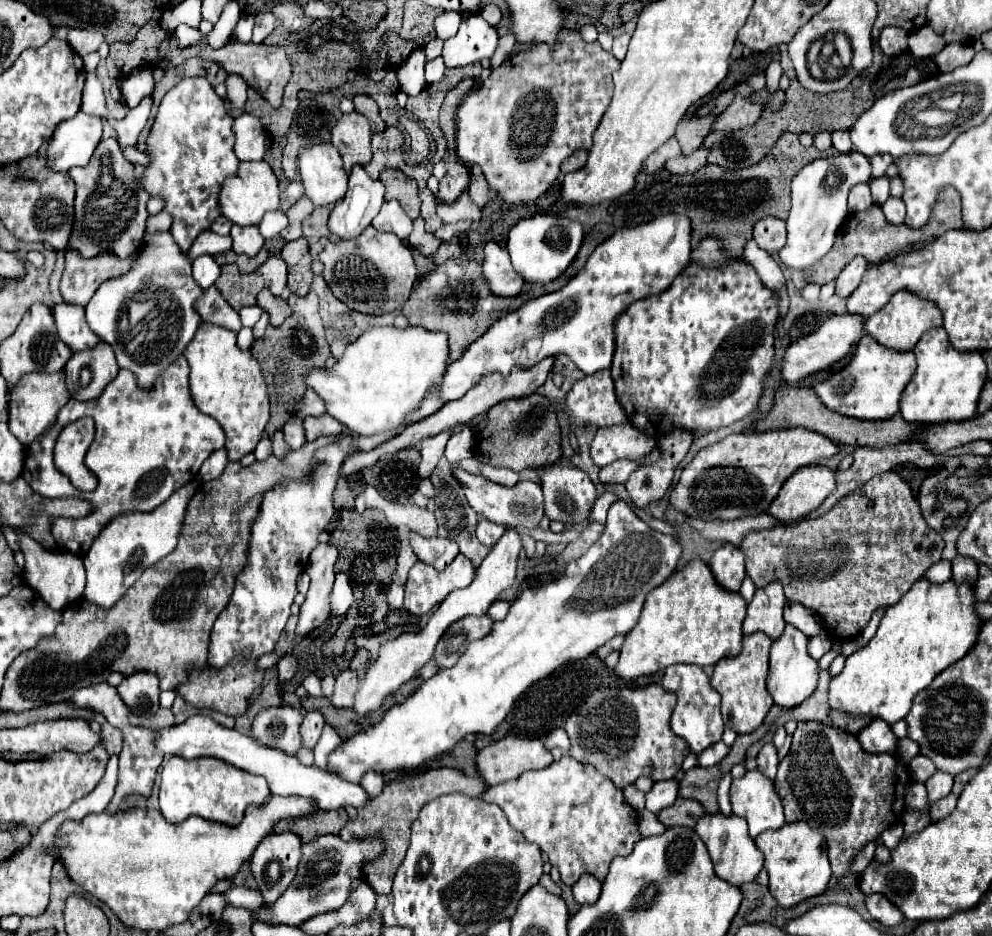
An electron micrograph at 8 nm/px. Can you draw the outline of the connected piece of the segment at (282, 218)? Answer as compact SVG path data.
M277 209L277 211L267 211L267 213L263 215L261 223L259 223L259 231L261 231L261 235L263 235L265 239L271 239L271 237L275 237L277 233L281 233L281 231L285 229L285 225L287 225L287 215L285 215L281 209Z

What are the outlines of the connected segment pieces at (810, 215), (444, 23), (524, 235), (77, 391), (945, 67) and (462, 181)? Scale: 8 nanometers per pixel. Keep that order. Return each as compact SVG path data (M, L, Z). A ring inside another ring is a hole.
M859 151L841 153L837 157L823 157L807 163L791 183L791 211L787 217L787 243L779 251L779 259L793 269L803 271L821 259L831 247L839 225L845 221L845 197L857 183L871 179L869 159Z
M445 11L435 19L435 33L439 39L445 41L457 33L459 25L461 25L461 15L455 11Z
M537 213L529 219L521 219L511 231L507 241L507 251L511 255L513 267L523 275L527 283L547 285L555 281L575 259L583 243L583 225L567 217L553 213Z
M103 341L89 351L75 353L65 365L67 387L69 387L71 397L79 399L79 401L91 401L91 399L101 397L105 387L117 377L117 371L119 371L119 367L117 367L115 355L113 355L111 347ZM83 367L89 367L93 373L93 379L87 387L83 387L79 383L79 373Z
M949 43L937 57L935 57L935 63L939 65L939 69L945 73L945 71L953 71L957 69L959 65L967 65L971 59L973 59L975 51L971 45L967 43Z
M457 155L451 157L449 173L439 181L437 199L443 203L453 203L469 185L469 169L457 159Z

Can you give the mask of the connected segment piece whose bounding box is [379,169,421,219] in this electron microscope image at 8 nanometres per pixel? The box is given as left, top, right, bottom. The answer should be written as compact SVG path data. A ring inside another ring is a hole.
M385 169L379 179L381 179L381 183L387 187L387 193L385 193L385 199L387 199L387 201L397 199L411 219L419 217L421 199L419 199L419 195L417 195L417 183L415 183L415 179L405 177L405 175L403 175L401 171L397 171L397 169Z

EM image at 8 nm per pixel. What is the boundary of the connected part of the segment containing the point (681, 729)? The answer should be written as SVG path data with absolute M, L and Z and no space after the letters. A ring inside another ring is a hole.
M673 665L665 671L665 675L661 679L661 687L665 691L677 695L677 705L673 709L669 725L677 737L685 739L691 753L701 753L709 745L721 741L721 735L725 731L721 711L719 711L721 697L717 695L717 691L713 691L713 687L709 685L709 677L703 673L701 667Z

